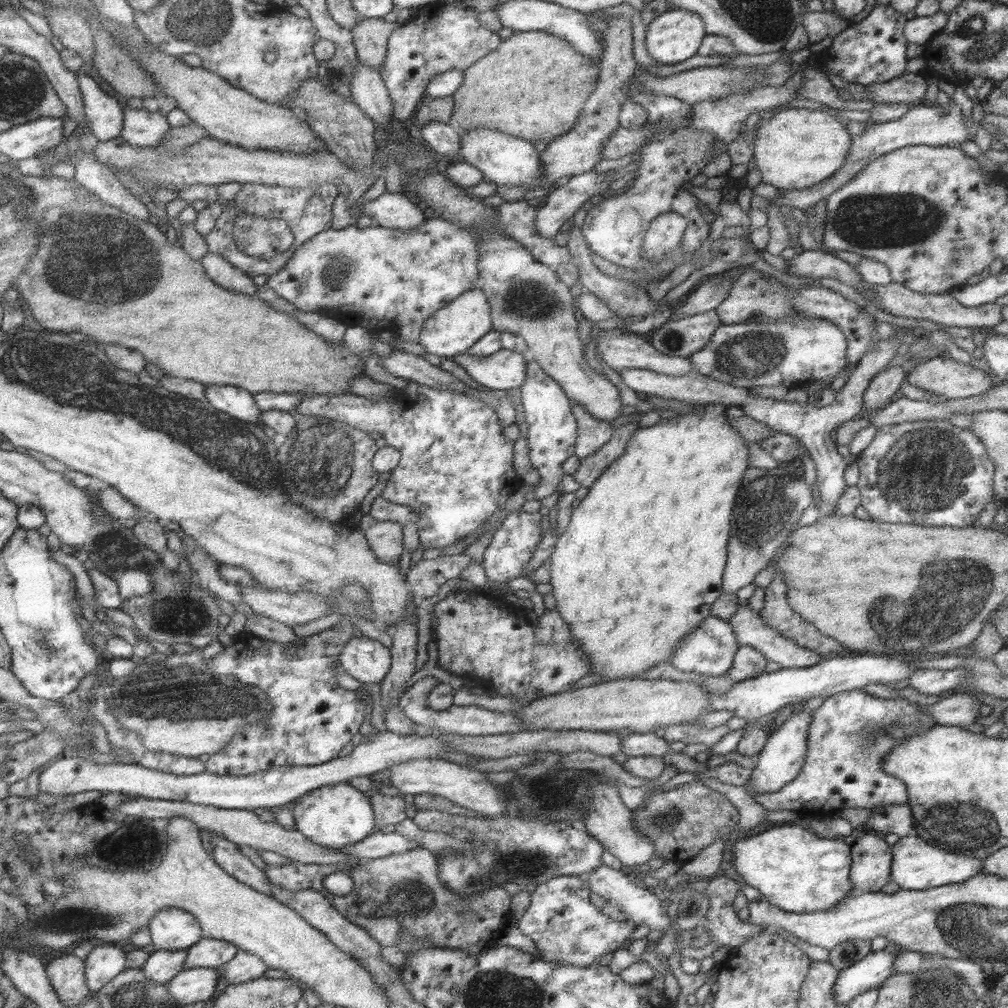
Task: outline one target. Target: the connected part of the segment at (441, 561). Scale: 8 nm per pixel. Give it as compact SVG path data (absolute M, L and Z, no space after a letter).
M463 552L459 555L443 555L432 559L422 558L411 564L407 574L409 590L417 601L430 599L441 590L445 582L465 572L466 566L471 561Z

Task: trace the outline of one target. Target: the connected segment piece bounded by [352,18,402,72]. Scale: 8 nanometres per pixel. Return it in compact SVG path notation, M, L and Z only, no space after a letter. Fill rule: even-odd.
M363 18L352 28L354 45L358 50L358 58L363 64L372 66L379 72L384 69L391 35L401 25L396 21Z

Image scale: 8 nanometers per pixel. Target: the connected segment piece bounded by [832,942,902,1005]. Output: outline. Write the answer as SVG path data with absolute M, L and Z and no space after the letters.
M889 942L882 950L871 951L861 958L861 960L855 962L855 964L851 964L846 969L838 971L832 984L832 998L834 998L834 1002L837 1005L847 1005L858 994L872 988L877 989L885 978L892 974L892 962L899 951L902 950Z

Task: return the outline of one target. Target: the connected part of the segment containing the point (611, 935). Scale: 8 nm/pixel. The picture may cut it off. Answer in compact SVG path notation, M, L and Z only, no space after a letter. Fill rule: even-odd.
M560 876L553 877L541 884L538 884L530 893L530 901L517 923L521 934L534 942L537 950L537 957L550 962L554 966L573 965L578 967L598 964L600 956L613 952L625 942L627 938L639 934L638 928L633 927L634 923L629 920L615 921L607 915L600 913L598 909L589 903L590 888L588 881L582 876Z

